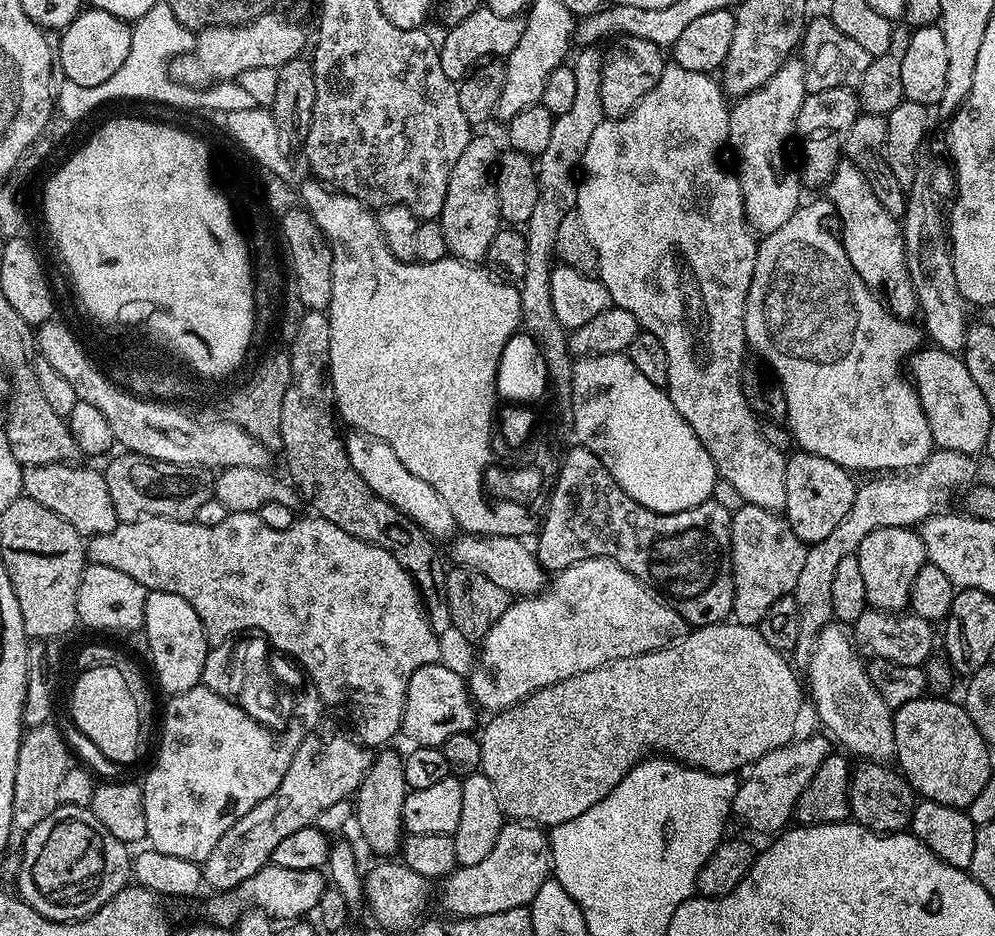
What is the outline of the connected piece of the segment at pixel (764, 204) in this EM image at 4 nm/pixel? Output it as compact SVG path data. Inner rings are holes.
M790 58L780 67L778 74L774 78L767 80L758 90L750 94L739 97L731 105L728 113L728 139L727 147L732 147L732 152L736 155L735 171L740 177L740 189L742 190L742 202L744 203L744 217L748 219L748 227L753 233L761 237L774 234L778 226L783 226L800 209L802 197L800 197L800 188L802 189L802 180L799 175L792 172L783 172L780 169L780 163L784 160L784 143L788 140L788 135L793 135L798 110L802 110L802 102L809 90L806 86L806 74L808 71L804 68L804 61L800 58Z

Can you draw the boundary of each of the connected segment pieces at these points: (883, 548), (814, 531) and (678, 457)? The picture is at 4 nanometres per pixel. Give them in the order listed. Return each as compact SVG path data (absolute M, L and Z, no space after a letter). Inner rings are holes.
M883 528L874 530L862 538L862 546L856 551L858 566L862 566L862 582L866 586L866 598L873 609L899 613L908 608L910 586L918 578L918 570L928 559L926 546L916 528Z
M796 450L793 453L793 456L787 457L786 506L784 512L788 525L792 527L794 534L798 534L798 538L803 544L811 546L822 542L822 538L827 538L834 530L834 526L838 526L838 522L842 522L842 518L846 518L850 506L854 503L854 494L858 484L857 481L852 481L854 476L849 469L830 462L830 458L822 458L818 454L810 454L803 450Z
M615 352L601 356L581 356L573 366L573 426L579 447L590 450L610 470L614 482L622 486L634 502L662 514L674 514L690 510L712 498L718 479L716 464L710 458L706 446L698 442L698 434L690 430L690 422L674 410L667 391L661 385L650 382L627 354Z

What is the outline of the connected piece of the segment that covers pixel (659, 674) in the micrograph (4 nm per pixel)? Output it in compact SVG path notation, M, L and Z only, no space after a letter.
M725 622L723 624L711 624L710 626L702 626L701 628L692 628L683 638L671 643L667 648L659 648L653 652L646 654L638 654L630 658L622 658L621 660L611 660L609 664L603 664L600 668L594 670L586 670L577 676L566 678L562 682L558 682L554 686L546 686L542 690L538 690L534 694L530 694L521 704L516 704L513 708L505 708L503 712L497 712L491 717L492 721L485 726L484 732L479 733L480 745L482 746L482 762L480 763L480 771L483 772L486 778L490 778L490 786L494 786L494 794L498 794L498 806L504 812L505 817L511 818L516 822L531 822L537 826L555 826L562 822L570 822L570 818L578 818L578 814L582 814L586 810L590 810L590 806L594 806L594 802L598 802L602 798L606 798L606 794L610 794L610 790L614 790L614 786L618 786L618 782L622 782L622 778L631 770L638 761L645 759L646 754L663 754L671 759L680 761L681 764L688 764L691 768L700 768L704 772L727 772L729 774L739 773L739 768L747 769L755 764L756 760L762 759L764 755L770 754L772 750L778 750L779 747L786 746L789 741L797 735L796 719L800 716L800 703L805 702L806 692L800 682L802 680L796 677L797 669L790 663L789 657L783 651L775 649L766 642L765 638L760 633L759 627L751 628L750 626L742 626L735 622Z

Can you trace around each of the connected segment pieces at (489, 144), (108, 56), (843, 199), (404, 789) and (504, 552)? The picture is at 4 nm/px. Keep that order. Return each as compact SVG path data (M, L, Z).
M473 134L466 142L466 150L462 150L458 162L454 162L450 186L446 190L446 202L438 219L448 251L457 260L483 261L490 250L490 242L494 242L500 233L502 221L494 179L497 159L498 147L495 142L488 136Z
M88 6L81 10L76 17L68 23L67 28L59 33L60 50L58 46L58 68L62 73L63 79L70 82L78 82L78 86L89 88L90 86L102 86L102 82L106 82L106 78L110 78L110 74L114 74L114 70L118 70L118 66L122 66L122 62L126 62L126 54L130 54L130 38L132 30L127 20L119 20L114 18L114 14L106 14L106 10L98 10L97 8Z
M841 162L835 174L826 185L826 199L832 205L835 215L840 215L838 235L846 254L862 282L873 290L879 290L886 307L893 316L912 318L917 315L916 291L912 289L912 280L908 276L908 263L904 253L904 229L901 221L891 216L874 198L870 182L853 164Z
M392 746L377 751L354 793L354 824L355 827L360 827L361 838L380 858L391 857L388 856L391 852L399 853L402 837L405 835L402 806L409 791L404 773L404 756L396 753Z
M460 534L451 541L451 544L451 563L453 565L461 568L473 568L478 570L478 574L486 574L486 578L490 578L490 582L502 586L502 590L506 590L513 598L535 596L537 592L544 591L546 587L544 567L538 562L535 551L529 545L527 548L524 545L527 543L519 536Z

